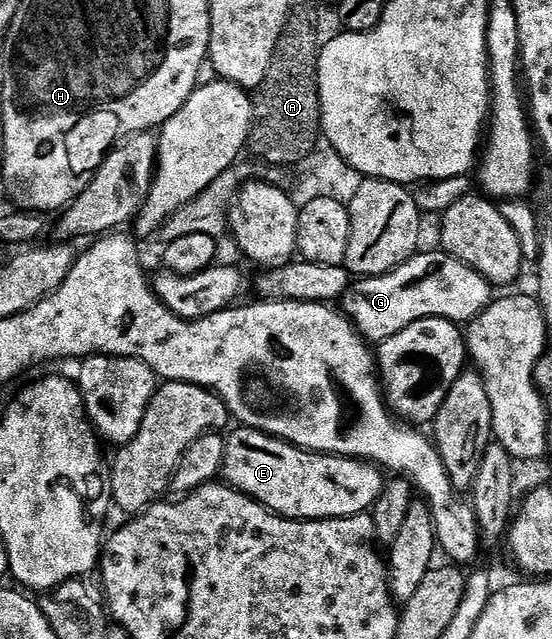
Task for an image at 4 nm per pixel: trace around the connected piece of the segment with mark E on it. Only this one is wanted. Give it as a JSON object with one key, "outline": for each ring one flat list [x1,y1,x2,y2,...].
{"outline":[[240,426,237,429,233,436,227,437,223,483,238,489,239,492,245,492,278,516,292,520,343,520,345,516,358,516,372,510,384,493,385,473,375,463,326,452,307,452,304,448,260,432,256,428]]}

